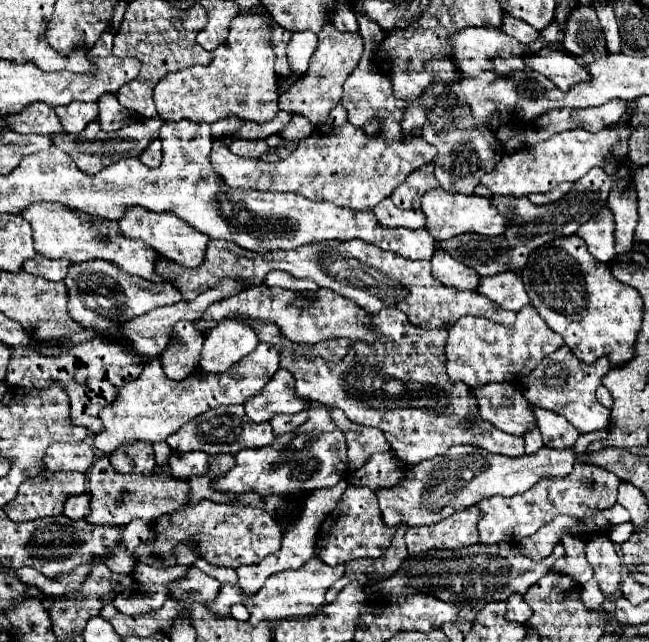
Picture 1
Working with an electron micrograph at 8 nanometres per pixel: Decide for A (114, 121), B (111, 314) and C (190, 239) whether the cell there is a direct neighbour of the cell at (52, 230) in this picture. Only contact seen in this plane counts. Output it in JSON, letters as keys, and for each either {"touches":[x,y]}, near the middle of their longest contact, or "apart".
{"A":"apart","B":{"touches":[120,268]},"C":{"touches":[136,239]}}

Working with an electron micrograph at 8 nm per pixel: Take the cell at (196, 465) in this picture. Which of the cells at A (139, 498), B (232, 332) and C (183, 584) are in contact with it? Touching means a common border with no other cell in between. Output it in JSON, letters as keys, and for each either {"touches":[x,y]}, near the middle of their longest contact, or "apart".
{"A":{"touches":[178,477]},"B":"apart","C":"apart"}

